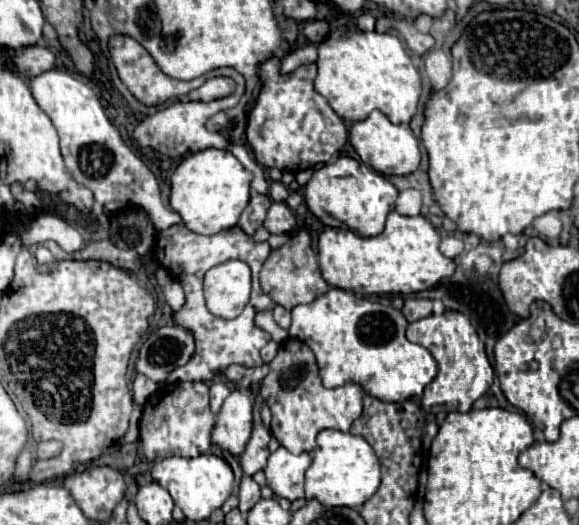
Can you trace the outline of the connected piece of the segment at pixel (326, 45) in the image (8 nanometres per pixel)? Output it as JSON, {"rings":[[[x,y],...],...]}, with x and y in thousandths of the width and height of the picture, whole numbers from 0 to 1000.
{"rings":[[[573,59],[549,86],[546,124],[549,143],[542,150],[542,170],[560,181],[570,204],[598,230],[629,230],[653,208],[677,234],[705,238],[718,215],[729,177],[725,143],[684,67],[649,59]]]}

